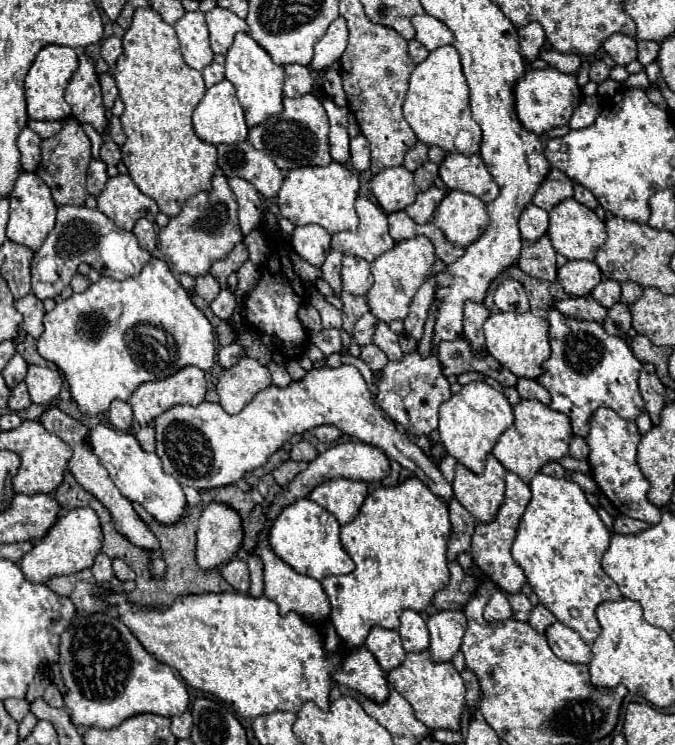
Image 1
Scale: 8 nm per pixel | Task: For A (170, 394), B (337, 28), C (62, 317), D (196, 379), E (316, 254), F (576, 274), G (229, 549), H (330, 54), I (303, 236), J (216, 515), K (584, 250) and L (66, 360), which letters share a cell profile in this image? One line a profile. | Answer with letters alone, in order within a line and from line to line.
A D
B H
C L
E I
F
G J
K

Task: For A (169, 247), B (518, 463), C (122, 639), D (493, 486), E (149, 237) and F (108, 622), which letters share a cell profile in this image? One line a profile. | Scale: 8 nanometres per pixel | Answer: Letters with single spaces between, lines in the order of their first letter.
A
B
C F
D
E

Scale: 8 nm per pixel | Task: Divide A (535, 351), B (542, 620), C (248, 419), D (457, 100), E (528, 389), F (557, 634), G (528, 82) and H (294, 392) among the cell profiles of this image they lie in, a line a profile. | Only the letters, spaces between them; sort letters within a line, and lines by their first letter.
A
B
C H
D
E
F
G

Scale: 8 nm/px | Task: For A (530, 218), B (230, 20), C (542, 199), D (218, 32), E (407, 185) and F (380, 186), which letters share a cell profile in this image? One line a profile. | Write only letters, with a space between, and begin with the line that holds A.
A
B D
C
E F

